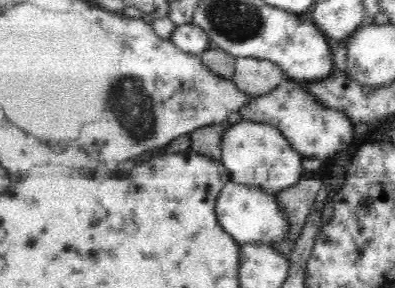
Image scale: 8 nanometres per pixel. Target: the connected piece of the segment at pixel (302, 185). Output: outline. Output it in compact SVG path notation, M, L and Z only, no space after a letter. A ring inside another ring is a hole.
M303 176L294 186L278 193L277 202L284 210L288 220L288 233L280 240L271 244L279 254L291 258L291 252L295 248L295 241L299 238L305 220L309 218L315 204L315 198L321 188L321 178L308 178Z

